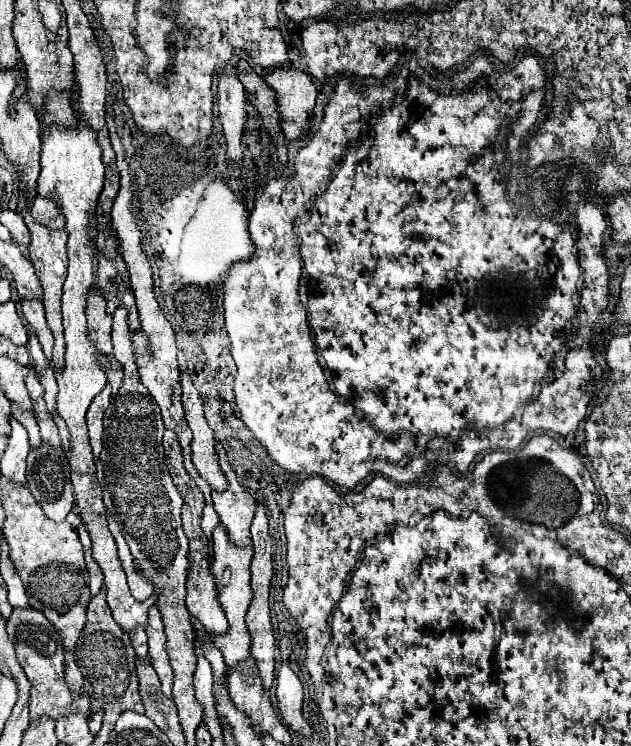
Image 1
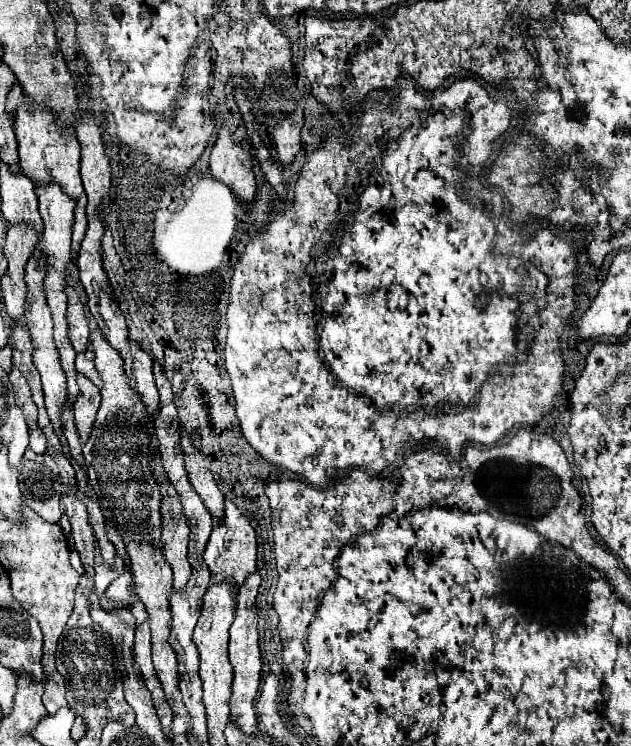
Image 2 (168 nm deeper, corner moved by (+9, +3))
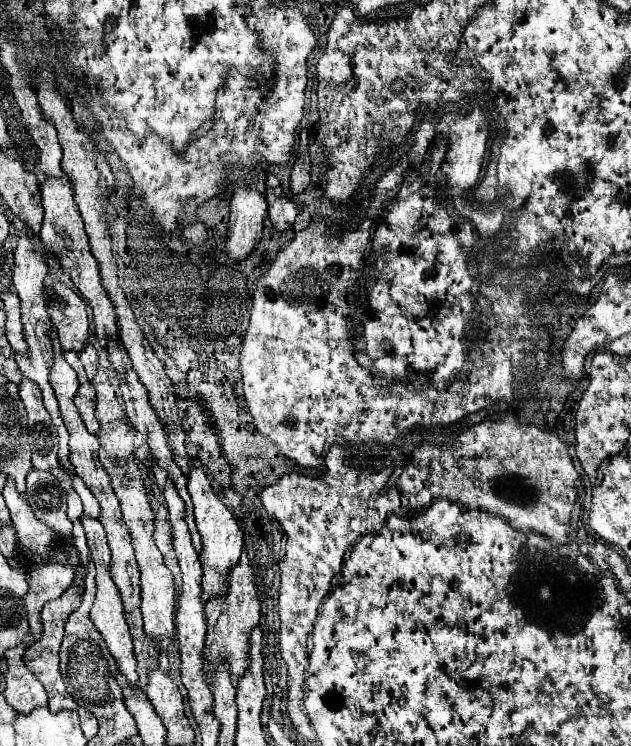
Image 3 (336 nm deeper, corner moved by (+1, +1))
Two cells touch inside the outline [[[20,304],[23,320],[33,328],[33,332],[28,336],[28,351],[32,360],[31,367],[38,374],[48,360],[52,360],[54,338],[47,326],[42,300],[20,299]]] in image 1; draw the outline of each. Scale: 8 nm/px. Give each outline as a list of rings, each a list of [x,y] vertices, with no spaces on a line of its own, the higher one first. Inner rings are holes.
[[[20,299],[21,313],[23,313],[23,320],[33,328],[36,334],[43,354],[48,360],[52,360],[52,350],[54,345],[54,338],[47,326],[44,305],[40,299]]]
[[[34,333],[28,336],[28,351],[30,352],[32,360],[31,367],[34,368],[38,374],[44,369],[45,365],[47,365],[48,359],[45,357],[45,354],[43,354],[41,345]]]

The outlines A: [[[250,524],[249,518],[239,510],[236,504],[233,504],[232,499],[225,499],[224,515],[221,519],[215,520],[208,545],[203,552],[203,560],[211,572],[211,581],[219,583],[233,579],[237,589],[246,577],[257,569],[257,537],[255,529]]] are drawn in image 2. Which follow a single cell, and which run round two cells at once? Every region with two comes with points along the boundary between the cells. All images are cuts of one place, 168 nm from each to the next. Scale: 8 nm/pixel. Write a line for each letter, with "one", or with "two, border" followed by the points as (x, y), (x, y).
A: one

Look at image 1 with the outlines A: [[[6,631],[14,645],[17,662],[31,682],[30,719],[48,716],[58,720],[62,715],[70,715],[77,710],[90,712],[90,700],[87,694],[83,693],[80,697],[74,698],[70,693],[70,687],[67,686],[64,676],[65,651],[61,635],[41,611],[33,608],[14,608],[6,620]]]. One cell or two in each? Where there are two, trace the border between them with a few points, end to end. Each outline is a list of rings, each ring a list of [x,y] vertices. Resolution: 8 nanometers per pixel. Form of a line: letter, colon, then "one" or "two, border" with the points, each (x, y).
A: one

